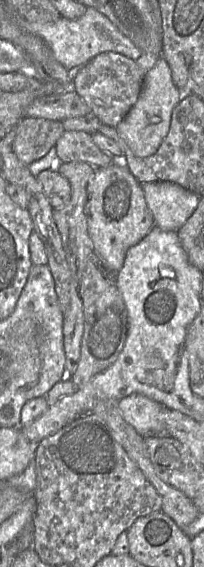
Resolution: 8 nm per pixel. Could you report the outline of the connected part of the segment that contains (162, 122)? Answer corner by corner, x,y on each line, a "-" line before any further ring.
161,57
156,65
145,73
142,89
136,103
115,127
136,157
145,158
156,153
169,132
172,111
181,101
183,95
184,92
173,82
169,64

